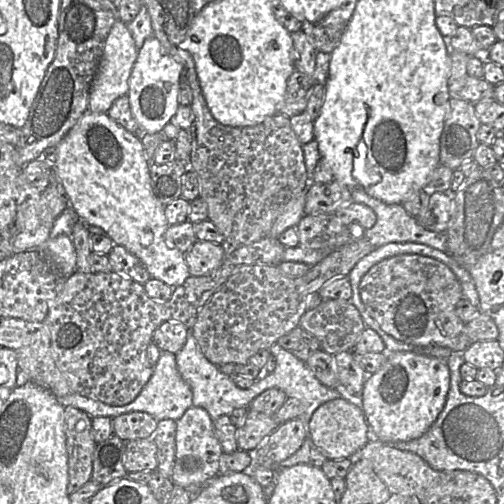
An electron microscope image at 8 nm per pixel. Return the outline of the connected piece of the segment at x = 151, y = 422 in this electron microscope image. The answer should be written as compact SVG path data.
M129 412L112 419L113 434L127 442L152 438L158 421L146 412Z

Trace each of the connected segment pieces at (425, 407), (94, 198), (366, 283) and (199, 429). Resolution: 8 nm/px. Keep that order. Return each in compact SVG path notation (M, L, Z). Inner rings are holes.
M411 352L386 353L387 360L379 371L367 376L361 393L361 408L370 428L370 434L384 443L407 442L421 437L441 413L450 387L447 362Z
M88 109L56 146L56 153L53 177L62 184L64 194L69 198L69 206L75 210L79 219L102 228L114 244L125 247L135 255L144 264L151 278L161 280L172 288L182 285L190 276L185 254L166 244L164 235L169 224L165 206L153 193L150 162L145 157L140 134L130 133L112 120L108 113L94 113Z
M401 254L386 258L363 276L359 293L369 315L385 333L398 341L416 346L435 344L462 352L474 342L467 334L466 324L457 315L457 304L463 297L460 282L454 272L439 260L419 254Z
M191 406L176 421L176 453L171 476L175 486L184 489L202 487L219 474L219 460L223 451L215 435L213 422L205 409L196 406Z

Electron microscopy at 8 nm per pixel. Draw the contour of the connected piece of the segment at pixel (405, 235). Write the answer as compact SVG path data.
M352 189L351 193L352 202L369 206L376 214L375 225L362 233L362 237L375 248L391 242L413 242L447 251L446 233L427 230L403 208L402 204L385 203L359 189Z

